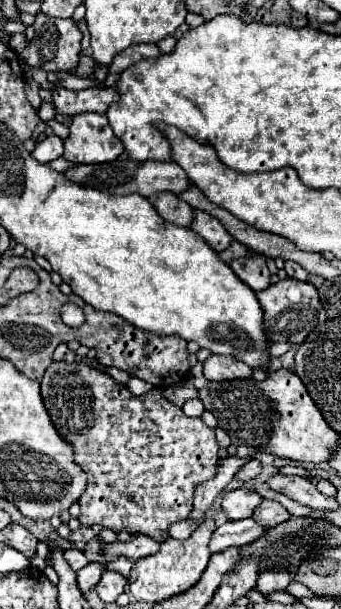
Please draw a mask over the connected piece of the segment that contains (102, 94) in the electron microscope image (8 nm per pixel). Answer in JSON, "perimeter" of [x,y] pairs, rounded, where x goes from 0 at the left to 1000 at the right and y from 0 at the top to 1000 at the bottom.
{"perimeter":[[[194,144],[158,148],[158,177],[170,187],[223,190],[240,184],[287,184],[305,187],[328,167],[346,164],[346,151],[334,144],[264,144],[211,151]]]}

